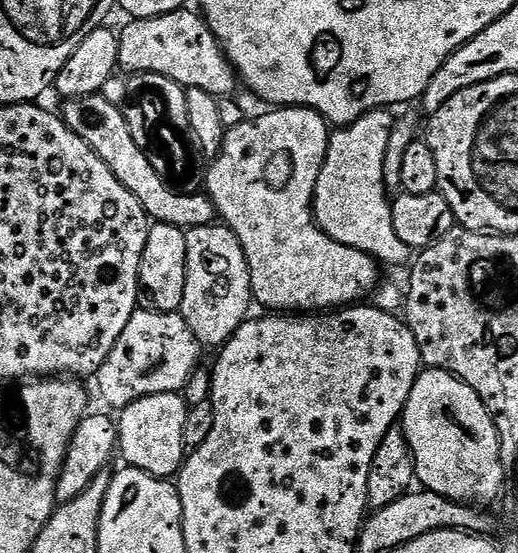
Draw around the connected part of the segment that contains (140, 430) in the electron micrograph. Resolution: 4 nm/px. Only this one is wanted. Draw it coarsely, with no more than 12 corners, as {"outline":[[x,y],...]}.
{"outline":[[180,393],[119,410],[125,466],[165,479],[186,460]]}

